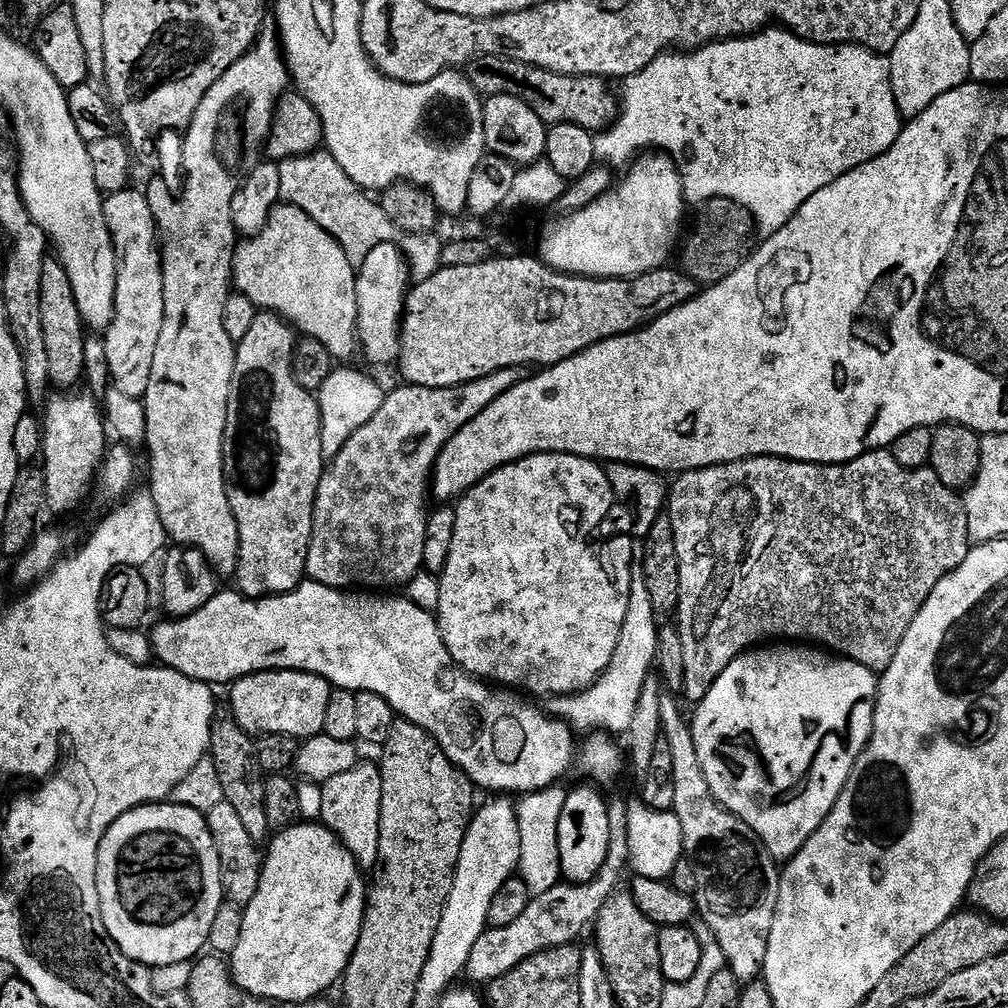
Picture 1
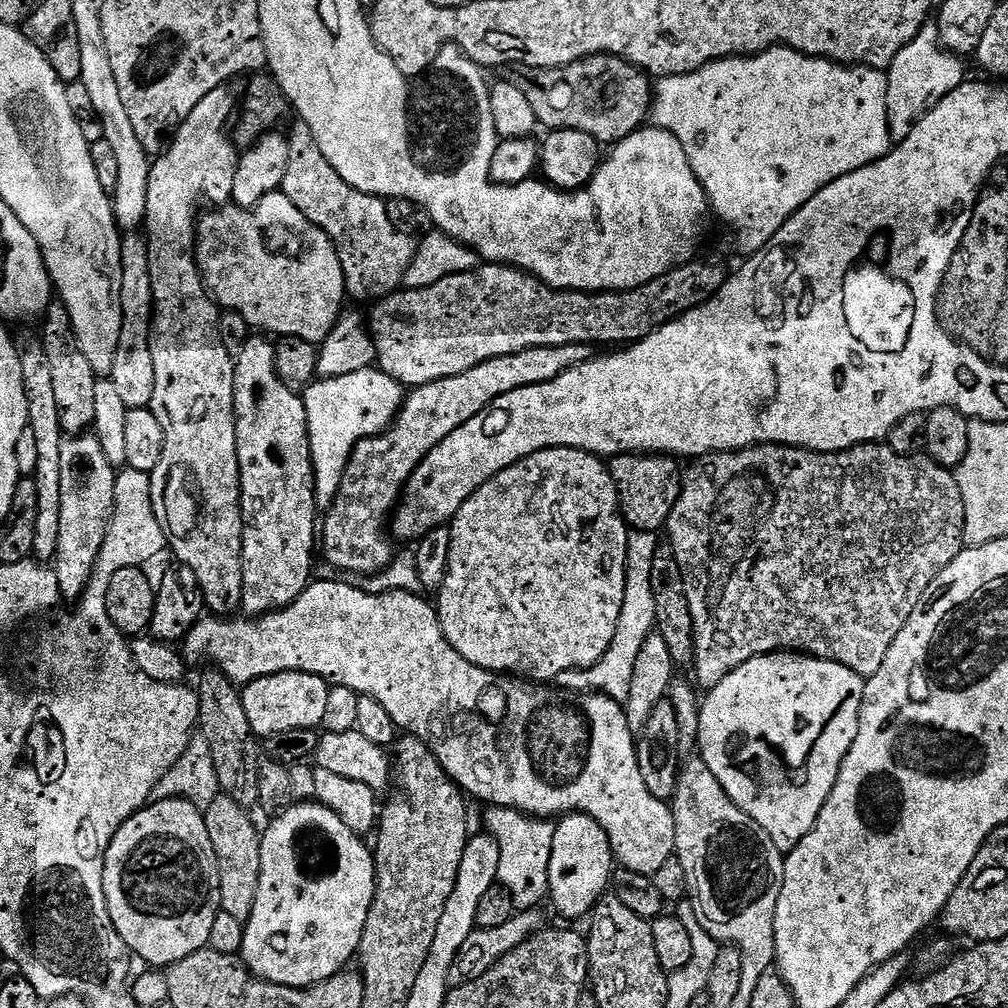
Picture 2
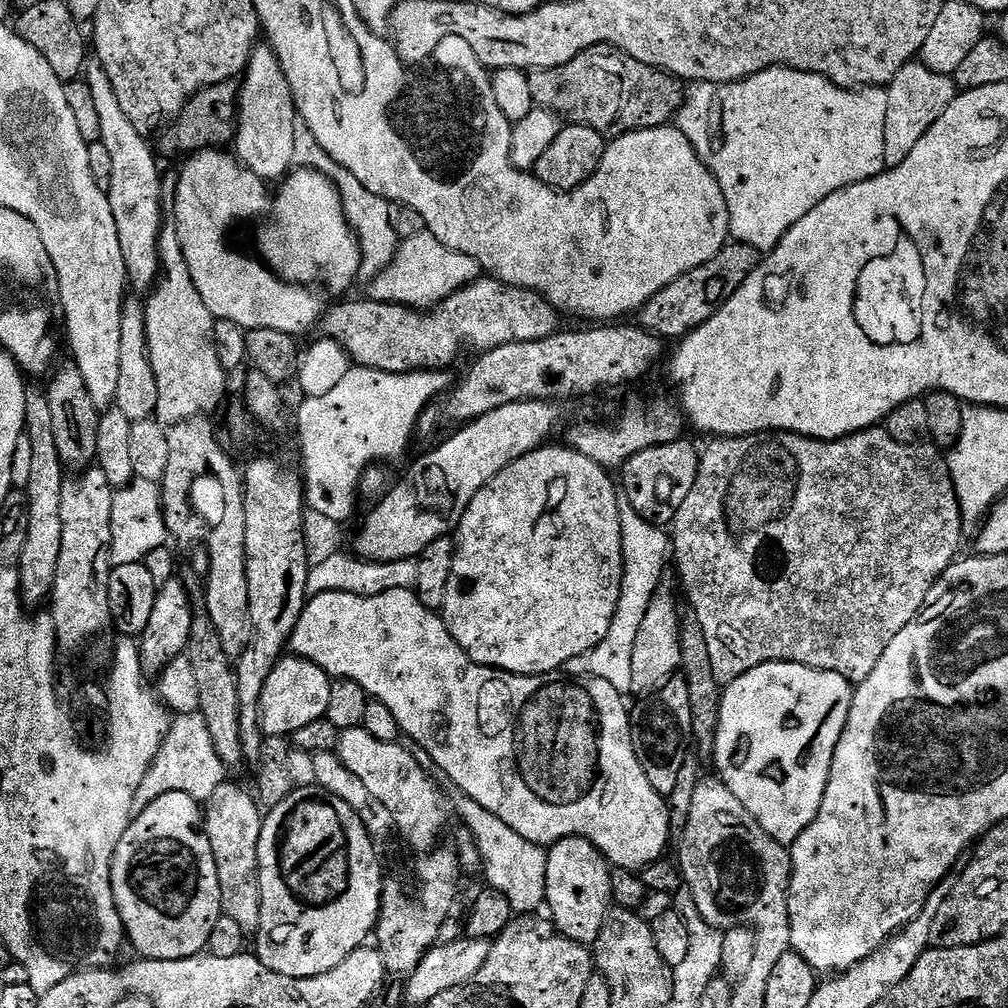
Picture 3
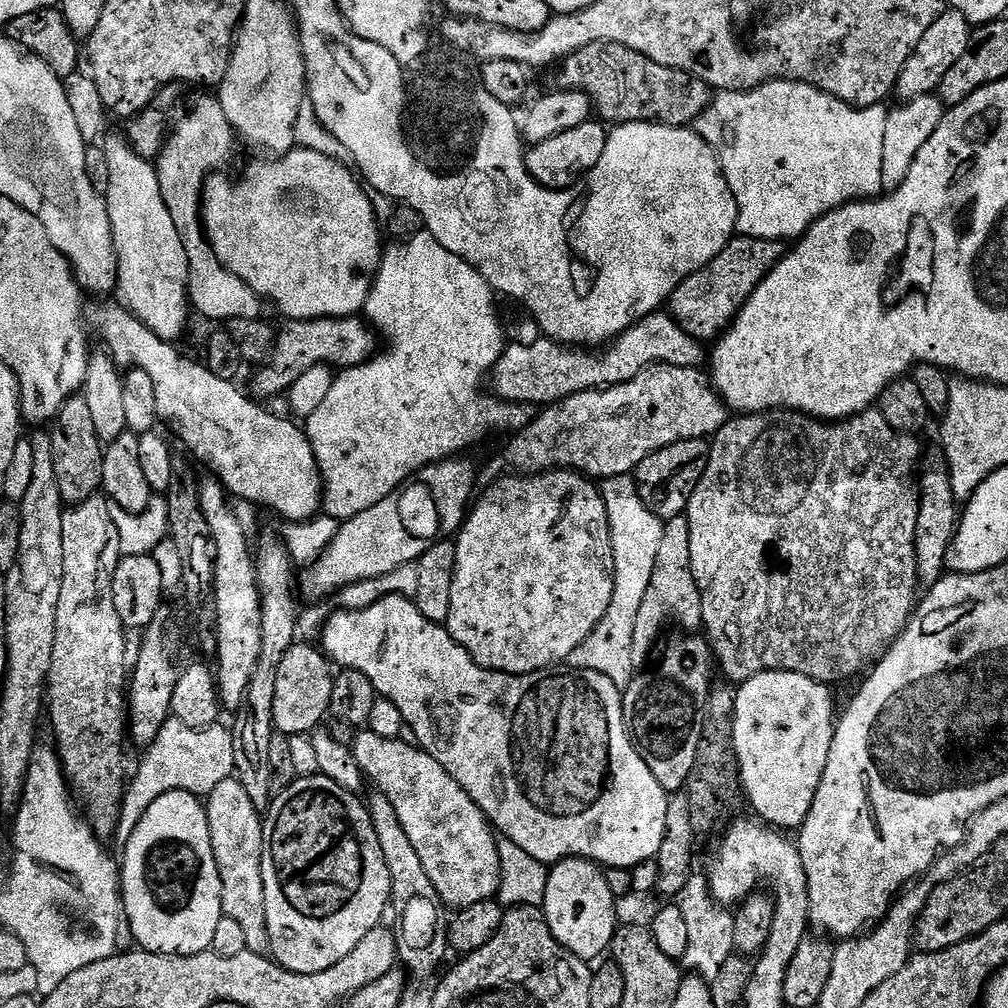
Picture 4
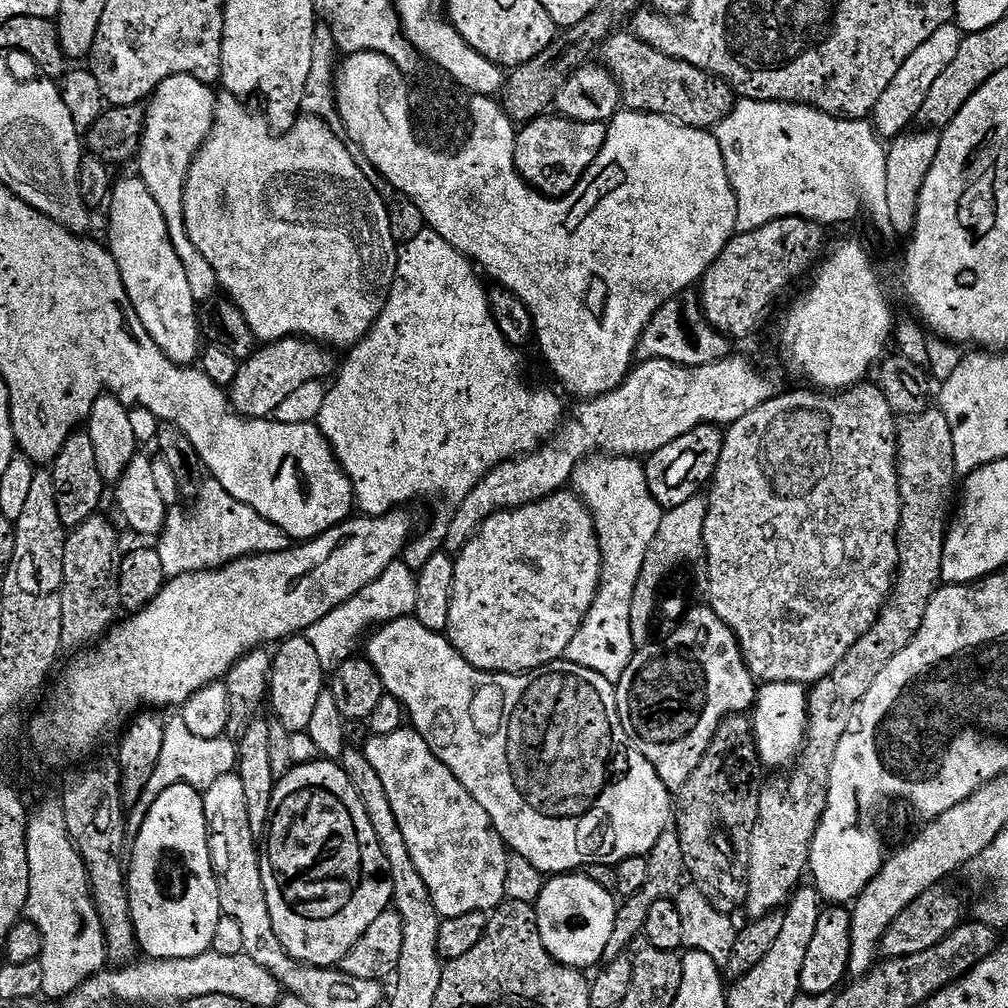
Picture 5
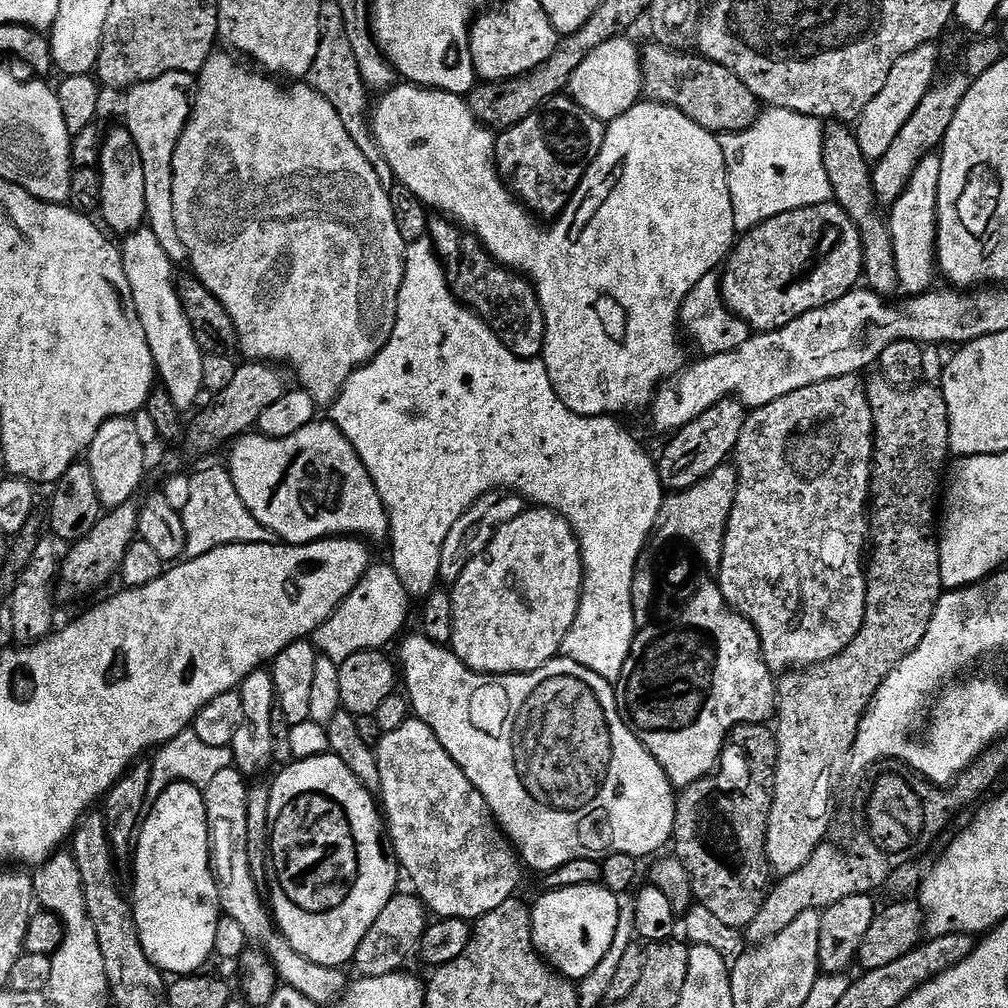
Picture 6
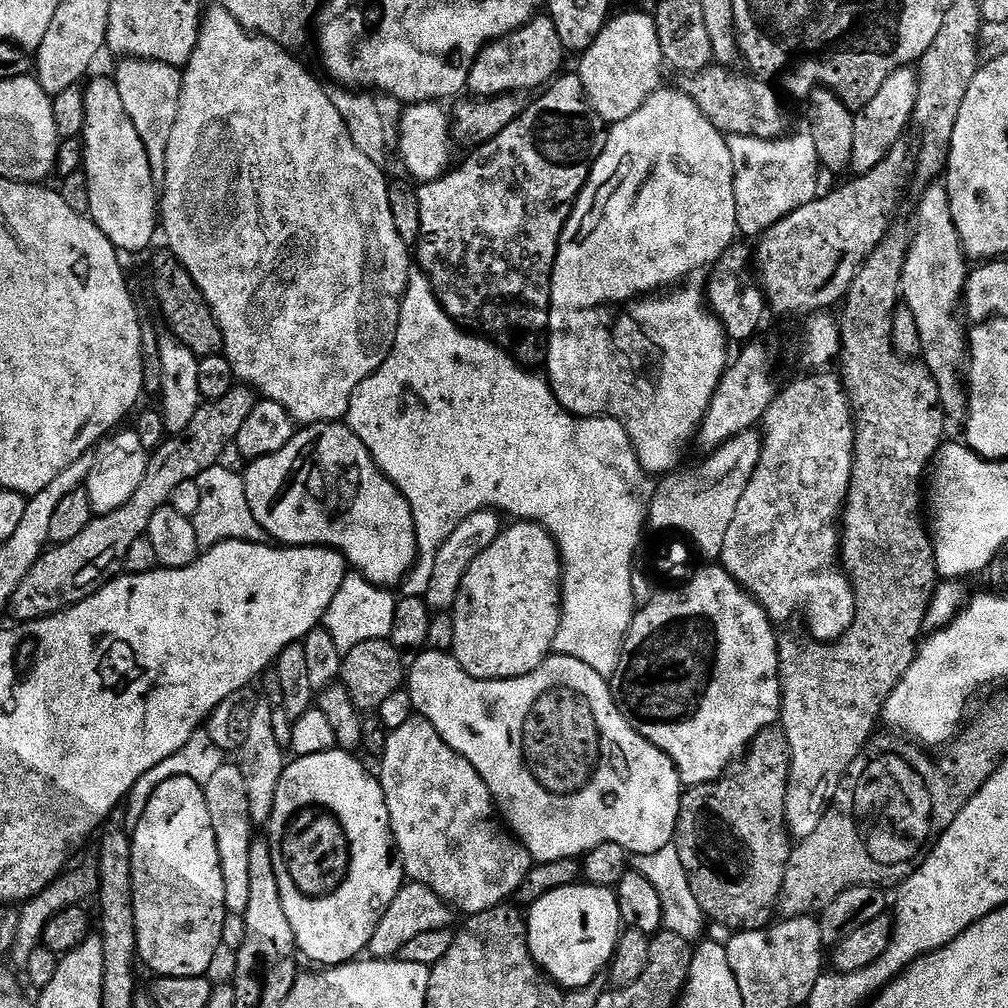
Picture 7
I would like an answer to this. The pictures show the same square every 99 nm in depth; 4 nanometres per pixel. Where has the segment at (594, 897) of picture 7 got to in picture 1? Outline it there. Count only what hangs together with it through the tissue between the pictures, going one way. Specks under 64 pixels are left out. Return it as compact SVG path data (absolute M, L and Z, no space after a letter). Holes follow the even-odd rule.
M587 787L568 792L566 806L562 806L562 818L558 818L560 874L569 884L585 884L593 880L602 870L610 846L609 801L603 800L595 787Z

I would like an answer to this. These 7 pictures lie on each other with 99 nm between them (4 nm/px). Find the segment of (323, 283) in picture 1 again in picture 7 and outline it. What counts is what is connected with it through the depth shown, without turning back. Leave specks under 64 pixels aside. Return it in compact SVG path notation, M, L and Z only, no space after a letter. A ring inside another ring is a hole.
M131 58L121 59L117 64L120 65L116 68L114 79L122 106L126 106L126 114L130 114L130 122L134 122L138 138L142 138L142 146L146 146L146 158L150 158L153 178L163 181L166 146L170 142L170 130L174 130L174 122L178 118L178 102L182 94L184 78L181 69L153 60Z

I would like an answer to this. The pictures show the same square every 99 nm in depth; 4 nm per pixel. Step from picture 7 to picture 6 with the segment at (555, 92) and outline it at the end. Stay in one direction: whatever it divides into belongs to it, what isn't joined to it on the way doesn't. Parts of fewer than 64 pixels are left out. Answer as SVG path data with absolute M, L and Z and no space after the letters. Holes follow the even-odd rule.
M561 94L546 102L530 118L518 122L518 126L505 128L499 133L496 142L496 169L504 184L512 191L521 205L524 204L537 217L555 218L564 211L569 200L576 193L576 187L582 182L586 170L598 158L604 141L605 121L594 118L594 114L586 114L582 106L572 101L571 96ZM447 218L433 219L428 225L428 236L457 300L490 326L515 356L537 359L544 351L544 315L532 281L519 271L497 264L471 232Z

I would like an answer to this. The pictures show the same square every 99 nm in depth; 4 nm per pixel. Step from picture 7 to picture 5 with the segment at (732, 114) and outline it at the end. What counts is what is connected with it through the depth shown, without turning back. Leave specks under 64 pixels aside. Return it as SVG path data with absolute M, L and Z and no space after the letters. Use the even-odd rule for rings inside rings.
M631 31L613 32L599 45L598 56L601 56L599 59L603 67L618 82L620 99L627 111L649 112L675 120L687 128L712 130L733 110L734 93L727 80L709 76L706 70L690 66L690 62L662 54L662 50L654 50L654 46L642 42Z

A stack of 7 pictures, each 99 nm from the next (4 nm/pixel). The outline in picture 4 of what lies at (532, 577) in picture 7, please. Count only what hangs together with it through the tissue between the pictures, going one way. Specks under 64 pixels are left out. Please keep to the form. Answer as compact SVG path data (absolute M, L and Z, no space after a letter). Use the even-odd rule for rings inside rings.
M553 470L551 472L542 472L539 474L509 474L502 479L491 484L489 488L483 489L479 493L478 499L471 505L470 511L464 518L464 523L460 526L460 531L455 537L457 562L454 566L454 586L450 590L450 614L448 615L447 630L454 638L454 642L458 642L458 646L462 646L470 654L470 658L474 658L476 664L481 664L484 668L489 668L492 672L505 672L511 676L525 676L531 672L543 672L551 669L553 666L560 666L567 661L570 654L574 654L574 650L578 650L578 646L582 646L582 642L586 642L586 638L590 638L590 634L598 626L598 622L602 622L602 614L606 614L606 609L610 607L610 602L614 598L614 550L612 549L612 531L610 530L610 518L606 514L606 502L602 498L599 487L589 477L571 470Z

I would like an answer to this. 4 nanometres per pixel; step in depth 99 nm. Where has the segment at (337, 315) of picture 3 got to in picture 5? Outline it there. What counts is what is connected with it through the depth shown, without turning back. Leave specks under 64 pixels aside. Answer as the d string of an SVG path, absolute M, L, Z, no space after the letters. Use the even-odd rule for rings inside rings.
M287 336L257 347L256 351L252 353L252 357L241 363L238 378L234 378L234 382L230 386L230 399L236 415L245 416L247 420L267 420L275 417L278 406L282 406L282 402L293 390L299 390L306 382L327 381L327 376L331 377L337 371L338 360L336 364L335 355L337 356L337 353L331 347L305 339L303 336Z

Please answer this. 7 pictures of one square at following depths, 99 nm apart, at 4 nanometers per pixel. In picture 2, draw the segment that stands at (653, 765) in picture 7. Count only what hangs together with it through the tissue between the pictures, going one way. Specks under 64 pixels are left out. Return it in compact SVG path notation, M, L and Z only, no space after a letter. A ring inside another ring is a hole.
M318 580L309 583L304 593L293 604L283 608L281 612L270 612L259 618L221 618L215 614L201 618L188 631L188 635L182 641L182 655L185 661L192 665L209 660L207 663L211 667L217 668L237 686L246 685L252 680L270 674L309 672L315 676L321 676L323 680L328 681L329 685L341 684L362 696L373 696L375 700L382 702L382 706L386 706L390 718L394 718L397 729L420 739L434 754L434 758L438 758L438 762L446 770L448 777L455 784L459 784L469 797L477 796L478 799L485 800L485 805L513 808L537 818L556 818L561 814L581 812L584 816L594 818L594 822L598 822L598 826L602 826L602 830L606 830L606 834L610 838L612 855L623 867L648 877L656 873L658 866L662 866L662 862L666 862L672 857L675 850L672 810L665 801L654 798L654 794L650 794L650 790L646 790L646 782L642 782L642 770L638 766L638 758L636 757L637 737L626 722L624 705L621 701L612 700L608 696L599 694L569 694L559 687L549 687L544 682L529 682L523 678L513 678L499 672L488 672L484 668L466 662L466 658L462 658L462 654L458 654L458 650L454 650L454 646L450 646L450 642L440 625L439 611L433 605L431 608L424 601L423 595L397 591L372 596L351 583L348 585L343 584L340 580Z

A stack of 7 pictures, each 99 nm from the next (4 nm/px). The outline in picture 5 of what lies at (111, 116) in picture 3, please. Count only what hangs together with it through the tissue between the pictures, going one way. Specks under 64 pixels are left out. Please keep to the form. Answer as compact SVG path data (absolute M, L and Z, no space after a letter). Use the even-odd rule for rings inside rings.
M138 174L124 176L115 181L112 186L108 212L108 240L106 247L112 253L114 262L118 266L118 274L122 274L122 286L126 286L128 300L134 306L134 314L142 318L142 326L158 342L158 346L175 364L192 366L197 363L202 351L202 333L200 331L200 317L198 315L198 301L190 291L190 282L186 279L186 269L174 250L174 242L170 240L170 230L166 230L166 218L162 218L162 210L158 202L146 190L146 182Z

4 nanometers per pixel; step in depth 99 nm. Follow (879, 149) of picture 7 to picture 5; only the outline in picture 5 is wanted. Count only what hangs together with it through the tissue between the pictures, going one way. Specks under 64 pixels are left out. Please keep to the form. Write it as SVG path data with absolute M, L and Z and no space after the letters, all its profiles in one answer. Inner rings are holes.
M955 23L942 26L942 30L934 30L906 62L894 74L890 86L886 86L882 98L878 98L878 106L872 111L870 120L877 132L884 138L895 138L904 135L913 127L914 121L920 115L922 102L926 102L926 94L930 94L930 86L934 86L934 81L942 75L942 70L954 62L954 57L958 55L958 46L962 39L962 33Z

